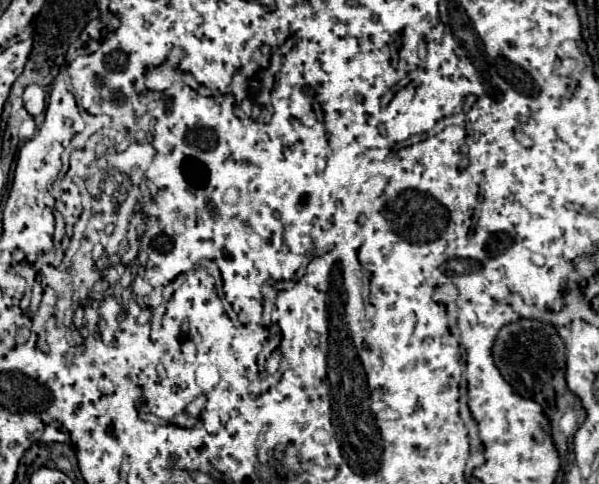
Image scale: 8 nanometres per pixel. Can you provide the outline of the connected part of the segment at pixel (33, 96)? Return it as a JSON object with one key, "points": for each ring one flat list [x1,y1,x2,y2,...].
{"points":[[30,84,24,94,22,94,22,100,24,100,24,108,32,114,32,116,38,116,44,112,44,106,46,106,46,94,40,86,36,84]]}

